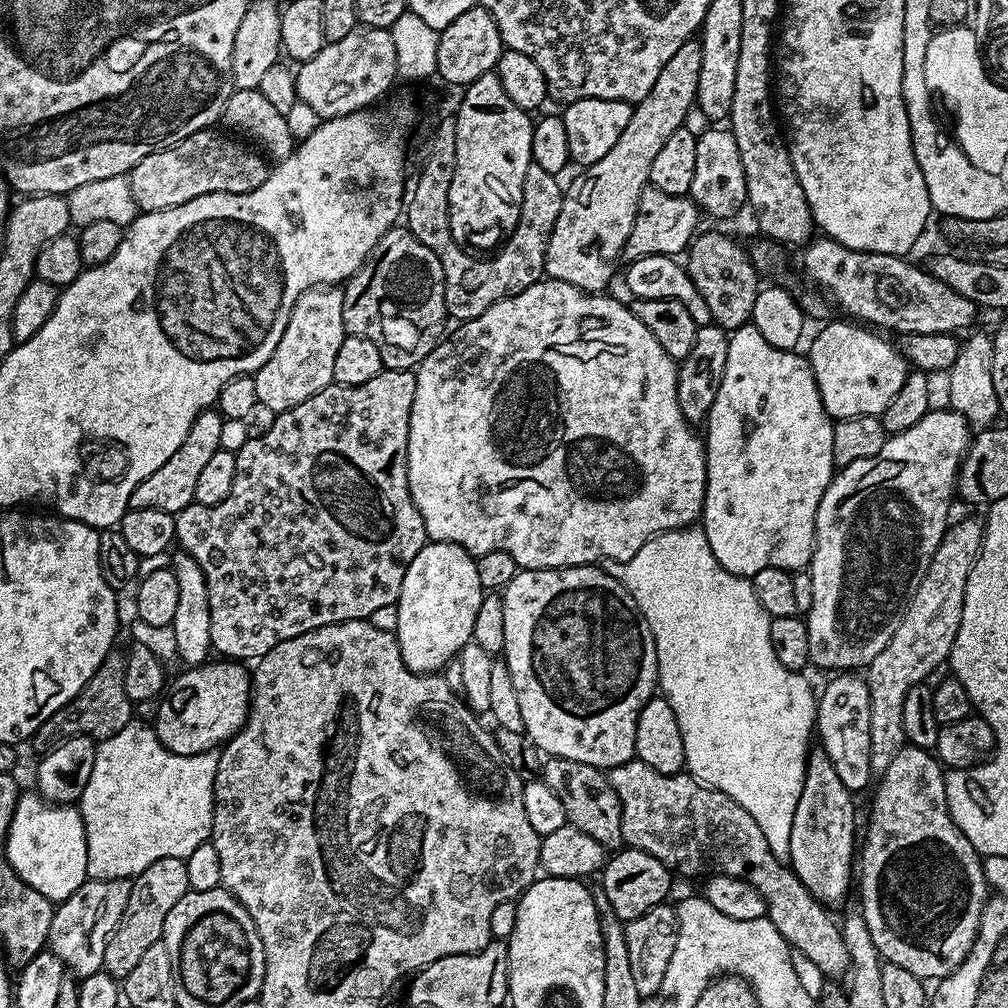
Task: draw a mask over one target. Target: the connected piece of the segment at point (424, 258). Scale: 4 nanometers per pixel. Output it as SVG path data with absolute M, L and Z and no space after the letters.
M407 226L386 230L364 264L343 285L345 333L370 338L388 370L412 370L436 349L445 335L446 294L442 262Z

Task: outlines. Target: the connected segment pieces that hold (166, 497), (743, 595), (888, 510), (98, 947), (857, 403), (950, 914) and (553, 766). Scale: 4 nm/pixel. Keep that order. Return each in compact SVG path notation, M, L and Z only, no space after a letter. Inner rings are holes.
M205 410L196 417L196 420L190 426L190 434L186 434L186 442L150 474L130 494L129 508L157 508L163 512L173 514L181 512L187 504L194 501L194 485L197 484L201 471L206 467L210 457L221 451L222 426L225 419L216 410Z
M700 526L659 532L657 536L650 537L644 543L642 550L638 550L638 554L634 554L634 558L626 561L606 560L603 561L602 567L608 575L613 576L626 589L630 598L634 598L642 618L646 618L646 626L650 626L650 634L654 638L656 647L658 688L664 699L670 702L670 710L674 710L674 718L678 718L678 730L682 730L684 763L687 771L694 779L734 798L734 802L738 802L738 806L742 806L742 810L746 810L746 814L750 814L750 818L754 818L754 822L758 822L758 827L762 829L762 835L766 837L766 842L770 842L770 850L774 850L774 858L785 862L790 861L790 826L794 822L794 810L798 810L798 798L802 798L808 753L814 740L818 696L814 688L812 692L811 686L808 685L807 675L786 670L786 666L782 666L782 662L778 662L778 654L774 654L774 646L770 646L770 618L766 614L766 610L762 610L762 602L758 602L758 598L754 594L751 579L730 574L730 570L721 566L718 558L714 558L714 554L710 550L710 542L706 538L703 527Z
M929 410L922 418L922 422L914 422L914 426L910 426L910 430L902 430L889 435L882 450L878 450L878 454L874 454L874 458L858 458L858 462L850 462L850 466L839 469L833 475L826 494L822 494L822 502L818 502L816 541L812 547L810 565L814 582L814 602L810 602L810 610L806 613L808 633L810 634L810 661L813 665L817 664L820 668L836 668L832 670L867 669L868 663L874 658L878 658L878 654L882 654L886 642L890 642L890 638L894 638L894 630L898 630L904 612L908 609L909 602L912 601L913 594L916 593L922 578L928 572L930 558L934 558L934 550L938 550L944 532L950 523L948 511L952 508L952 500L954 501L956 475L961 461L964 460L964 452L970 443L970 425L963 416L951 410L936 411Z
M85 880L69 900L59 901L52 913L50 934L47 947L58 958L62 958L65 969L77 977L83 978L101 971L104 967L104 955L108 941L116 927L120 925L126 902L130 898L132 880Z
M847 319L834 320L821 327L825 328L813 338L812 349L807 349L806 352L808 365L812 368L814 378L818 382L818 394L822 400L822 406L833 421L859 416L880 417L886 410L886 406L894 402L894 394L898 394L898 390L902 388L902 382L908 377L910 365L891 339L883 340L880 337L883 335L856 322L849 322Z
M906 746L902 750L898 750L894 762L890 762L890 766L879 777L880 785L878 785L879 780L875 785L875 788L877 787L876 798L872 802L868 834L865 838L863 835L862 849L858 854L858 888L860 884L861 908L859 911L866 922L866 930L870 930L870 938L874 938L874 946L887 963L902 966L902 970L910 970L910 974L914 974L925 982L939 982L954 970L958 970L958 966L962 966L962 962L974 946L976 936L980 933L982 910L990 899L990 889L984 877L982 857L976 851L976 847L966 838L966 834L962 834L962 830L954 822L948 809L945 775L945 769L929 749Z
M558 756L543 761L542 779L546 786L550 786L550 790L554 790L554 794L558 794L562 807L566 809L568 823L590 834L605 849L616 850L621 847L624 835L620 799L601 769Z

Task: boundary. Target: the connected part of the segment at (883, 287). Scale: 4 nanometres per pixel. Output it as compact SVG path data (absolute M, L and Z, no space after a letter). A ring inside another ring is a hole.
M816 238L803 245L800 256L800 268L808 275L809 285L815 286L833 305L836 304L853 321L876 330L889 328L892 334L913 332L914 334L960 334L963 328L971 329L976 320L978 305L970 302L970 298L962 298L950 286L938 282L923 267L911 264L911 259L890 254L874 254L862 250L843 248L838 242L827 238Z

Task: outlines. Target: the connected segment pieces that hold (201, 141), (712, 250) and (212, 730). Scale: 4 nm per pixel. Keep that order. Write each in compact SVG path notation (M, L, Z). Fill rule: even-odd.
M205 130L190 134L190 138L169 148L162 148L159 152L152 152L142 158L142 162L134 165L127 178L137 209L157 212L182 202L190 202L190 198L198 198L202 194L249 192L262 186L270 171L270 164L267 164L269 161L259 151L251 152L247 143L216 131Z
M701 231L693 239L690 247L687 249L686 257L688 256L688 260L686 259L686 267L688 276L694 282L698 294L702 294L702 302L711 323L725 330L735 330L751 321L752 311L754 310L754 298L758 298L762 287L761 277L752 265L752 257L745 245L743 248L738 241L731 240L724 232L703 232Z
M216 658L211 662L185 667L176 681L167 685L160 709L156 712L154 727L162 746L179 756L193 756L219 749L235 736L236 731L248 721L248 709L252 703L252 677L243 663L227 658Z

